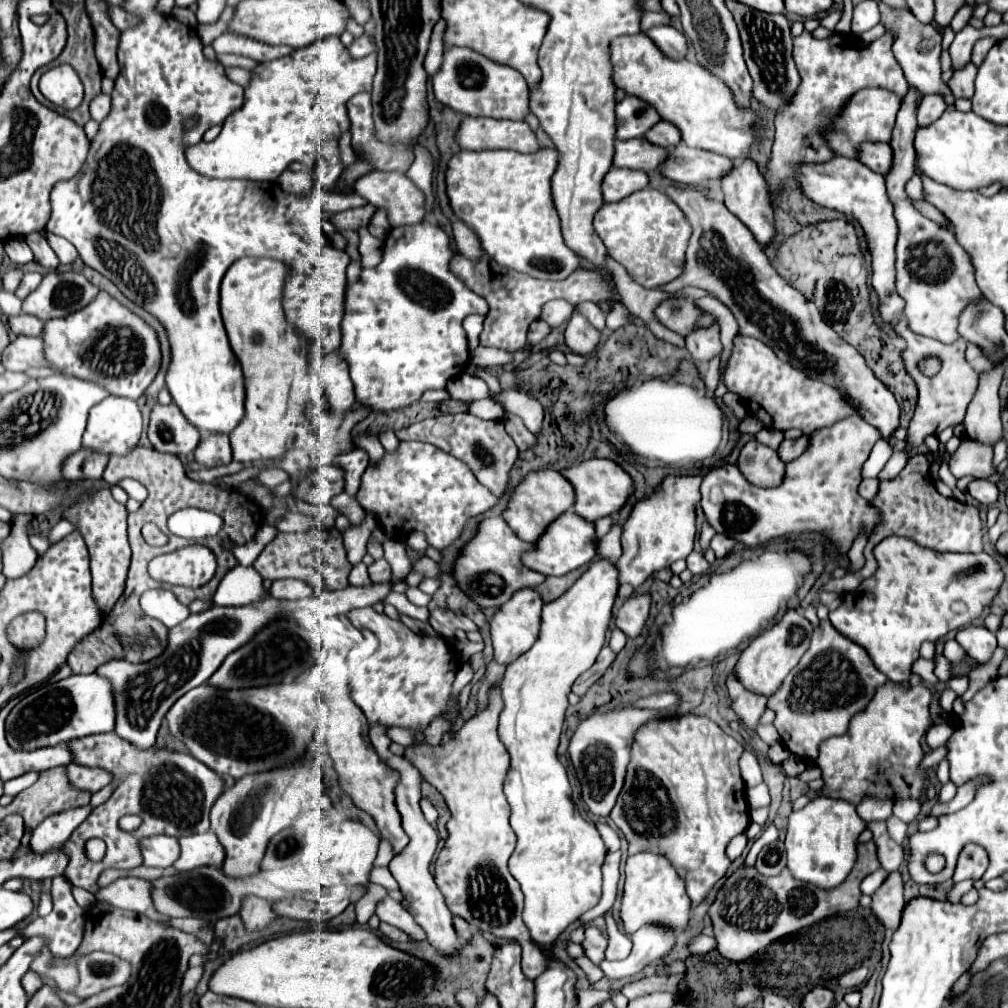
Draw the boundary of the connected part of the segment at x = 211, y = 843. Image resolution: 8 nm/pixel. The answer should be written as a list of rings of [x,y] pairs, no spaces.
[[[210,826],[208,832],[178,838],[178,842],[180,842],[180,858],[172,864],[178,872],[194,870],[204,864],[222,866],[224,862],[224,850]]]

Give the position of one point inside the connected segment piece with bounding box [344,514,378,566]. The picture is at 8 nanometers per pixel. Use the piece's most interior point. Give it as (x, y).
(355, 539)

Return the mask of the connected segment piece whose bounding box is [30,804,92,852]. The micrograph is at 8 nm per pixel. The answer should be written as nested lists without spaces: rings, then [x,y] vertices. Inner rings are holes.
[[[88,804],[88,806],[62,810],[60,814],[48,816],[32,832],[30,848],[36,852],[44,852],[44,850],[52,850],[52,846],[56,846],[56,848],[62,846],[68,840],[68,836],[88,818],[90,812],[92,812],[92,806]]]

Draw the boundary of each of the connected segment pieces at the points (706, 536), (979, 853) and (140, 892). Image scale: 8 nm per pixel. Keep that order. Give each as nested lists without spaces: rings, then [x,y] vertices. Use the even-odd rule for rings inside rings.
[[[704,522],[704,524],[702,524],[702,530],[700,530],[700,536],[698,536],[702,552],[706,552],[706,550],[710,548],[710,540],[712,540],[712,536],[714,536],[714,534],[716,534],[716,532],[712,530],[712,526],[708,526],[708,524]]]
[[[968,844],[958,856],[958,864],[952,880],[954,882],[962,882],[968,878],[980,880],[986,868],[988,868],[988,852],[976,844]]]
[[[120,878],[108,884],[106,888],[100,888],[96,892],[96,900],[98,904],[104,902],[124,910],[146,914],[152,920],[168,920],[154,910],[148,884],[150,884],[148,880],[140,880],[140,878]]]

